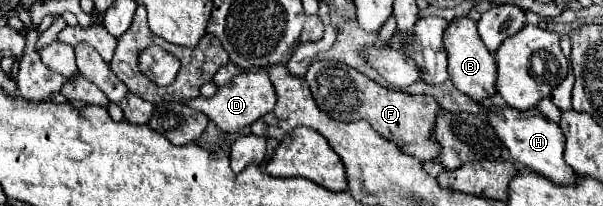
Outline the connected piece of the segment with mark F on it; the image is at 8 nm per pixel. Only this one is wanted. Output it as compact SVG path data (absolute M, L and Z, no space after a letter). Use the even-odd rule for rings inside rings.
M313 61L305 81L309 83L311 95L317 107L335 121L369 121L369 125L385 139L397 143L403 151L417 157L419 161L435 161L441 153L439 143L433 139L435 119L441 111L439 103L427 95L407 95L401 91L385 89L371 81L357 69L337 61Z

